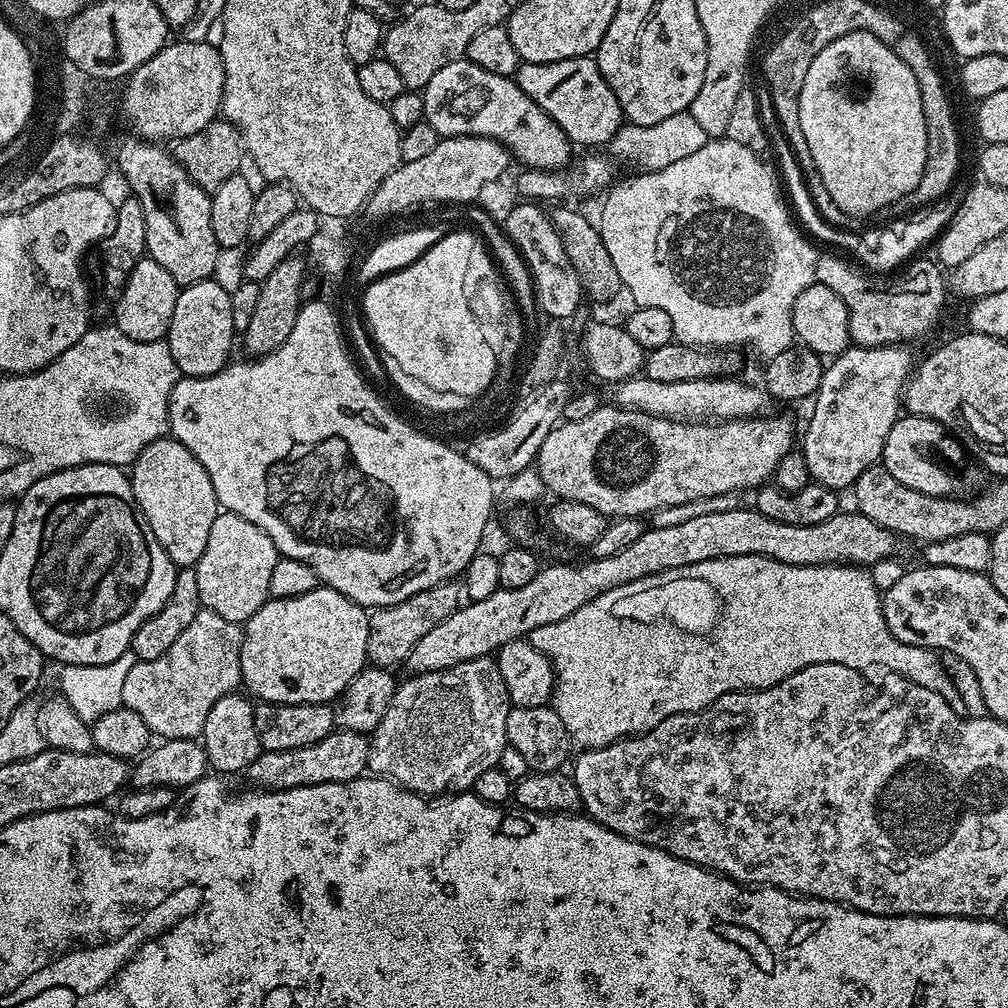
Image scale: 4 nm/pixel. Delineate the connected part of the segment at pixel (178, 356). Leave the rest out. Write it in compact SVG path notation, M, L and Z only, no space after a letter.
M213 278L183 285L174 302L174 318L166 343L177 369L184 376L212 376L229 363L232 339L237 339L238 333L230 315L231 291L227 287L224 289L218 280Z

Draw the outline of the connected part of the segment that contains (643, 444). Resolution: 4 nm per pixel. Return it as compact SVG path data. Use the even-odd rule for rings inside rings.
M611 402L596 408L586 418L564 420L557 424L536 452L535 471L539 472L553 497L574 502L586 502L609 518L618 516L647 517L662 508L695 505L696 500L711 502L727 497L727 492L755 490L771 481L776 467L786 454L793 451L792 439L798 432L792 429L788 416L753 416L750 420L722 420L719 422L689 422L672 420L669 416L655 416L637 408L622 408Z

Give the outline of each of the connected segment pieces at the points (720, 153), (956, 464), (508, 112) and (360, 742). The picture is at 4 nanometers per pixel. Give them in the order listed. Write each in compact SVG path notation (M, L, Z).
M727 138L709 139L708 144L702 146L700 150L695 151L694 154L687 155L686 158L679 159L678 162L673 162L665 169L658 169L656 171L641 171L640 176L632 176L629 180L624 180L613 183L607 189L606 195L603 197L604 205L600 208L600 220L598 219L598 227L600 229L600 237L602 242L606 242L606 251L610 253L610 262L614 262L614 270L618 270L618 278L621 285L632 295L632 304L645 308L646 306L658 306L662 310L666 310L666 314L670 314L670 322L674 322L674 337L681 344L692 344L695 348L735 348L739 349L740 344L752 344L752 348L761 356L761 361L767 362L774 359L778 354L782 354L787 348L793 347L794 344L794 302L798 299L798 294L802 294L802 290L806 290L806 286L816 283L816 258L818 255L817 249L814 250L813 241L794 223L793 213L790 211L789 205L786 203L785 197L782 195L782 184L778 179L777 173L772 172L764 165L765 157L758 154L754 150L746 150L746 146L738 146L738 142L729 140Z
M901 415L886 434L882 463L902 486L931 496L971 498L985 487L986 472L953 433L931 418Z
M461 58L450 62L450 66L442 66L424 87L422 96L423 119L434 126L437 137L481 136L497 140L521 160L521 165L547 172L563 169L573 159L574 145L558 122L543 112L511 76L490 74L490 70Z
M336 728L322 742L310 746L298 746L294 750L261 750L258 758L250 762L246 777L253 789L266 792L285 792L291 788L315 784L345 784L359 780L368 772L370 740L365 733Z

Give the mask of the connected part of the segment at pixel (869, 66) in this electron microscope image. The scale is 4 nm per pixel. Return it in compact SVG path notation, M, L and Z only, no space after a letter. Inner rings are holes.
M851 32L842 34L842 38L834 38L830 46L826 46L810 62L810 70L806 74L806 82L802 82L802 94L798 98L798 120L802 122L802 135L806 137L806 146L810 146L810 154L814 154L814 166L818 166L818 174L825 184L830 198L842 206L847 216L872 216L875 212L891 209L892 203L914 190L918 186L918 178L922 178L922 170L926 166L926 150L928 149L928 127L922 114L922 90L918 90L918 78L914 78L914 70L898 58L895 47L889 41L874 38L874 34Z

